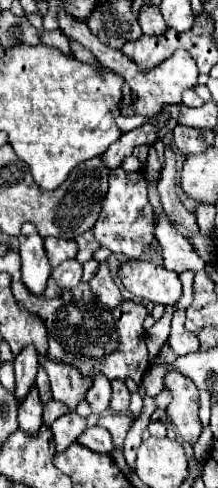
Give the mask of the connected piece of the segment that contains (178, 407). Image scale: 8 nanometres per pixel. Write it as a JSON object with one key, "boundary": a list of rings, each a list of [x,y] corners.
{"boundary":[[[171,371],[165,375],[165,387],[171,391],[173,401],[167,407],[167,415],[171,419],[171,425],[175,431],[187,441],[189,445],[195,445],[201,435],[201,421],[199,421],[199,391],[195,383],[177,373]]]}

